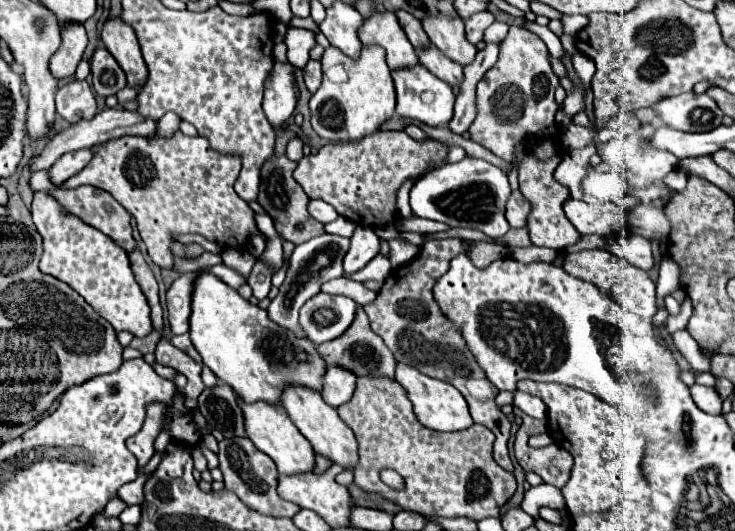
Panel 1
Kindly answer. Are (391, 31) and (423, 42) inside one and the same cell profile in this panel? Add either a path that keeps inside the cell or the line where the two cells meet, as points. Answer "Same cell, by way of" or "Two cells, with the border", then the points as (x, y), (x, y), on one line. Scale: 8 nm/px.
Two cells, with the border (395, 13), (409, 42), (418, 51)

